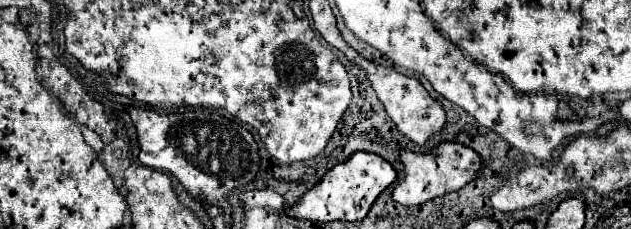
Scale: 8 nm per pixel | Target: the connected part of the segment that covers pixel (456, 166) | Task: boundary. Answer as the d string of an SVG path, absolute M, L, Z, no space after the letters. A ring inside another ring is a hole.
M443 142L429 154L415 154L415 152L401 152L401 160L405 164L405 180L403 184L395 184L393 200L403 206L419 206L433 198L451 194L473 182L477 176L481 176L483 162L479 154L475 154L473 148L453 142Z

